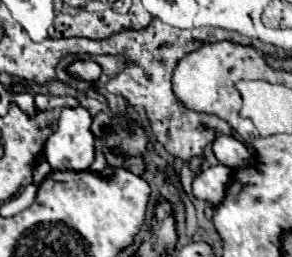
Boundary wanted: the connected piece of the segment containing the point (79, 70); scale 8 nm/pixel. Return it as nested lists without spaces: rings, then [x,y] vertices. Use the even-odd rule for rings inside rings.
[[[74,60],[72,64],[68,64],[66,70],[76,80],[86,80],[86,82],[96,82],[102,76],[102,68],[94,60]]]

